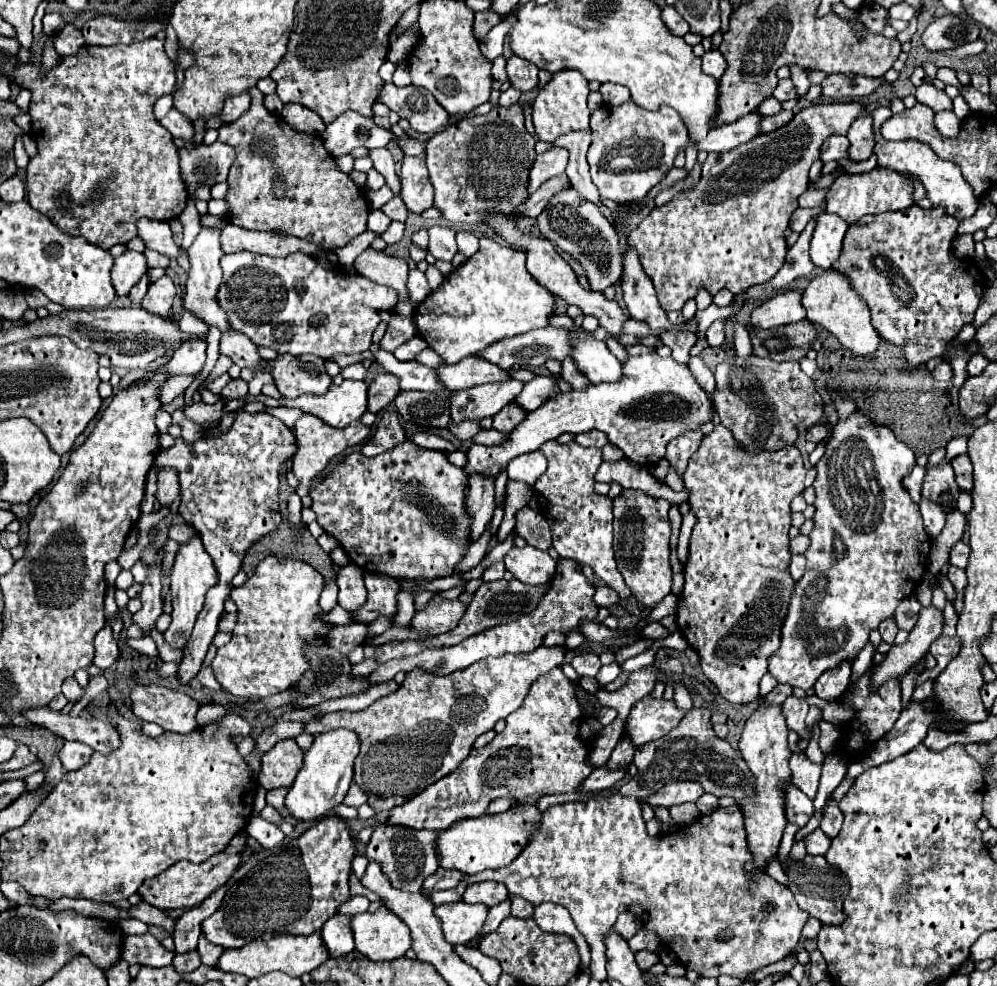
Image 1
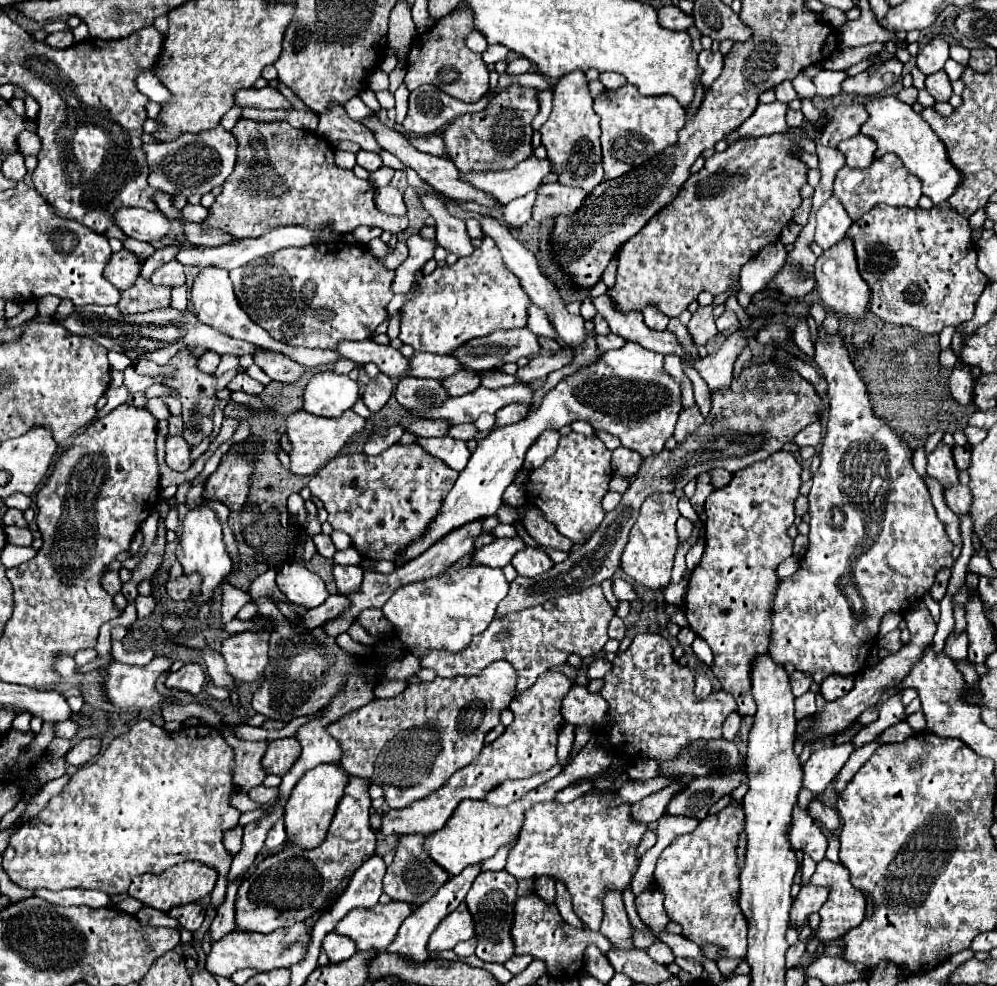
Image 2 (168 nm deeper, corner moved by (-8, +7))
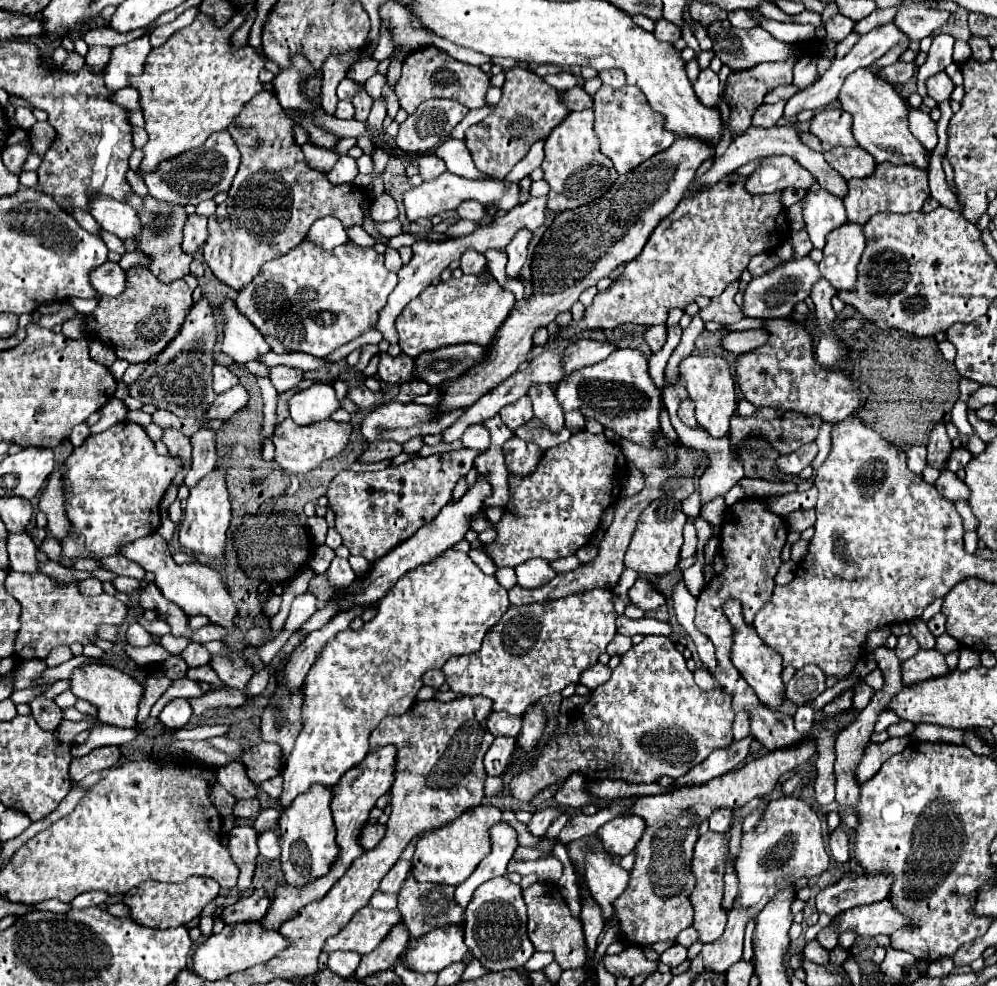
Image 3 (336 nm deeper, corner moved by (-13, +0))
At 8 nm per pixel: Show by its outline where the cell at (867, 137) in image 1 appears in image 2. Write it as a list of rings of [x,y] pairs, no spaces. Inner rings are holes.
[[[858,134],[858,136],[838,144],[838,150],[844,154],[846,166],[850,166],[850,168],[868,168],[874,162],[876,144],[874,144],[874,140]]]

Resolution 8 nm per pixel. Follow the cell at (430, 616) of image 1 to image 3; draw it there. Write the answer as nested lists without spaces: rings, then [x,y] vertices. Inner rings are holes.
[[[449,549],[441,553],[433,563],[427,563],[407,573],[399,583],[379,601],[377,615],[363,625],[361,631],[343,631],[331,643],[327,643],[323,655],[315,661],[305,677],[305,705],[303,705],[303,731],[299,733],[291,755],[283,769],[283,793],[279,797],[279,809],[261,809],[253,821],[255,831],[279,829],[281,813],[293,803],[299,793],[305,793],[313,783],[333,787],[345,771],[359,765],[369,751],[369,735],[387,715],[399,715],[415,703],[421,675],[429,669],[441,669],[443,663],[455,655],[471,655],[479,651],[485,633],[499,621],[509,609],[507,589],[499,585],[495,577],[485,575],[467,553]]]

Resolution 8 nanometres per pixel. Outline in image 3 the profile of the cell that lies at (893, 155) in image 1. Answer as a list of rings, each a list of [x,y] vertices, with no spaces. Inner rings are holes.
[[[859,69],[845,79],[837,99],[841,107],[853,117],[853,135],[859,147],[869,151],[875,163],[889,161],[895,165],[915,165],[923,171],[929,171],[931,151],[927,151],[911,135],[909,123],[907,123],[909,105],[899,93],[895,93],[895,89],[889,83],[879,83],[879,79],[875,79],[873,73],[869,73],[867,69]]]

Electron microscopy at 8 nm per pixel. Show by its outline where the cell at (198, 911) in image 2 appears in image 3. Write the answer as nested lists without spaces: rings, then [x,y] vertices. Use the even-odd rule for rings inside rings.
[[[257,889],[251,897],[239,899],[235,905],[225,907],[221,919],[223,919],[223,923],[237,923],[237,921],[239,923],[241,921],[251,923],[251,921],[259,921],[265,915],[269,903],[271,903],[269,891],[267,889]]]

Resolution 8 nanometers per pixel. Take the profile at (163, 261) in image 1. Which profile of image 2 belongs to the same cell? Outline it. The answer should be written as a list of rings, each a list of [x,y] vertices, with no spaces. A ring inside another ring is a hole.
[[[126,238],[126,240],[122,240],[122,246],[126,248],[126,250],[130,250],[130,252],[134,252],[134,254],[142,254],[142,256],[150,256],[156,248],[152,246],[152,244],[148,244],[148,242],[140,242],[140,240],[132,240],[132,238]]]

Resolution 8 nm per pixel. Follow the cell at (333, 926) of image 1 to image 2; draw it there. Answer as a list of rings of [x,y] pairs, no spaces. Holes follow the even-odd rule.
[[[334,932],[326,934],[322,948],[324,948],[324,952],[328,954],[328,958],[330,958],[332,964],[344,962],[344,960],[348,960],[348,958],[356,952],[356,944],[354,944],[350,938],[338,936],[338,934],[334,934]]]

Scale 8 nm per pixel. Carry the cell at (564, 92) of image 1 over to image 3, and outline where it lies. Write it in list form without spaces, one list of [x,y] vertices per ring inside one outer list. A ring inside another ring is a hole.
[[[569,111],[569,115],[559,123],[545,141],[545,159],[543,159],[545,181],[549,181],[549,201],[547,207],[555,213],[581,207],[611,187],[619,177],[613,169],[611,159],[607,159],[599,149],[599,139],[593,131],[593,111]]]

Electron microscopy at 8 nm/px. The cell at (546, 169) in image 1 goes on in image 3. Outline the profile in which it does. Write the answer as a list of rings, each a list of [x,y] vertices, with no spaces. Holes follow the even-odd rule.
[[[443,173],[439,179],[423,181],[419,187],[413,187],[403,195],[403,203],[405,203],[405,211],[407,211],[409,221],[417,221],[421,217],[433,217],[443,211],[457,209],[467,199],[475,199],[483,205],[495,205],[503,211],[511,211],[521,201],[521,185],[507,183],[503,179],[463,179],[453,173]]]

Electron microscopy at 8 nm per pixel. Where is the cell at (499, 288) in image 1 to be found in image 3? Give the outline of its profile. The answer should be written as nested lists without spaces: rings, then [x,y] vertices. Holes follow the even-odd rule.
[[[463,275],[461,279],[451,277],[449,281],[439,281],[437,285],[429,285],[417,299],[409,301],[407,307],[397,317],[397,333],[399,333],[399,345],[405,355],[419,357],[421,353],[435,351],[449,345],[461,345],[461,343],[479,343],[479,345],[491,345],[493,337],[509,317],[511,309],[515,307],[515,295],[511,291],[505,291],[495,279],[485,281],[483,275]]]

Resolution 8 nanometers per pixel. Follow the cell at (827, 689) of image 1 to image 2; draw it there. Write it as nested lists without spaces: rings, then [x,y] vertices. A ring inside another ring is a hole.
[[[828,676],[820,684],[820,694],[824,700],[836,700],[846,696],[854,686],[854,676]]]

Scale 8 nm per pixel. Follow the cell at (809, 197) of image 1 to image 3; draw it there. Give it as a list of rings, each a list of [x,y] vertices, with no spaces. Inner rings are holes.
[[[794,188],[786,189],[782,193],[781,203],[783,207],[785,206],[785,208],[789,208],[794,203],[802,200],[805,194],[806,191],[803,189],[795,190],[795,193],[794,193]]]

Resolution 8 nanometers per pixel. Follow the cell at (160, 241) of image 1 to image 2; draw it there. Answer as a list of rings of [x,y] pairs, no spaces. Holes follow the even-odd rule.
[[[120,208],[114,212],[114,224],[126,236],[142,242],[156,242],[170,230],[170,220],[162,212],[148,212],[144,208]]]

